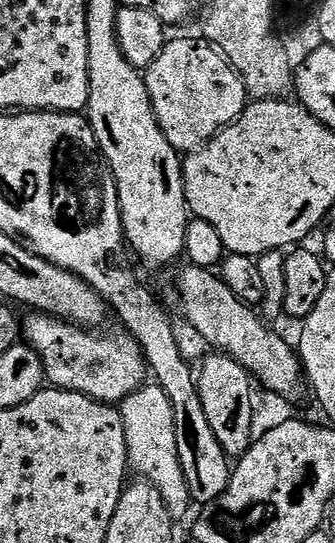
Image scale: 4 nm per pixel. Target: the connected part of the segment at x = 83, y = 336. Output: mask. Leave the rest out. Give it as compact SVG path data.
M30 312L23 321L24 340L41 356L45 365L45 379L52 388L66 389L72 393L82 393L102 403L119 403L147 381L147 364L145 353L141 350L136 338L130 335L123 337L100 337L100 332L86 331L81 325L47 313Z

